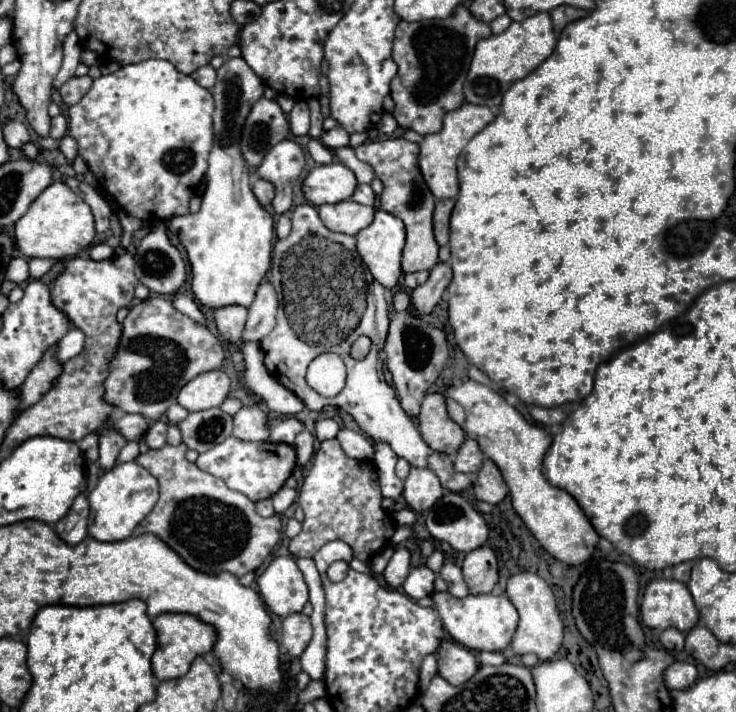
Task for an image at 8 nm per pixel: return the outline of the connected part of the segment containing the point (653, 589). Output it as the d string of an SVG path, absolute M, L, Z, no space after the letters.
M656 578L646 586L640 616L648 628L660 630L674 626L680 632L688 632L698 622L698 610L688 586L666 578Z

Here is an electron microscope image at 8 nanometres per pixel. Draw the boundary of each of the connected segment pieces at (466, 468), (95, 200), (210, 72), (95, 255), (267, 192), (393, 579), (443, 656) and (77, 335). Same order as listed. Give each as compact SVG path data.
M470 438L462 444L462 448L454 456L454 468L458 472L474 474L474 472L478 472L482 468L482 462L484 462L484 454L478 448L478 442L470 440Z
M64 178L64 182L92 208L92 214L96 218L96 230L104 232L110 226L110 216L112 216L112 208L106 202L106 198L94 190L92 186L88 186L86 182L78 182L76 178Z
M202 66L202 68L198 68L194 74L192 74L192 78L200 84L200 86L204 86L204 88L212 88L214 84L216 84L216 70L212 68L212 66Z
M96 244L90 248L92 260L108 260L110 256L114 256L114 248L110 248L108 244Z
M254 180L252 182L252 192L258 198L260 206L270 206L272 198L274 198L274 188L270 188L270 184L266 184L266 180Z
M396 548L390 562L384 568L384 580L390 588L400 588L410 572L410 552L406 548Z
M442 642L436 658L438 674L450 684L464 684L466 680L470 680L470 676L474 676L478 668L474 652L456 642Z
M72 328L62 340L60 340L60 350L58 350L58 358L62 362L78 356L84 348L84 332L78 328Z

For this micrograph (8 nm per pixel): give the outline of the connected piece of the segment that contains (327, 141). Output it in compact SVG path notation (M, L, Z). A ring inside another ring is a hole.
M326 118L324 120L324 132L320 136L320 142L324 146L328 146L330 150L336 150L336 148L342 148L342 146L348 146L348 132L334 120L334 118Z

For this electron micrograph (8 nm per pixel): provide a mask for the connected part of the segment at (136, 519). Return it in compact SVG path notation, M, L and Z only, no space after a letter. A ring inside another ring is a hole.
M136 462L116 464L114 468L106 470L96 488L88 494L90 505L90 520L88 520L88 535L100 542L118 542L126 540L132 530L144 520L144 516L154 508L158 500L158 482L146 468L138 466Z

